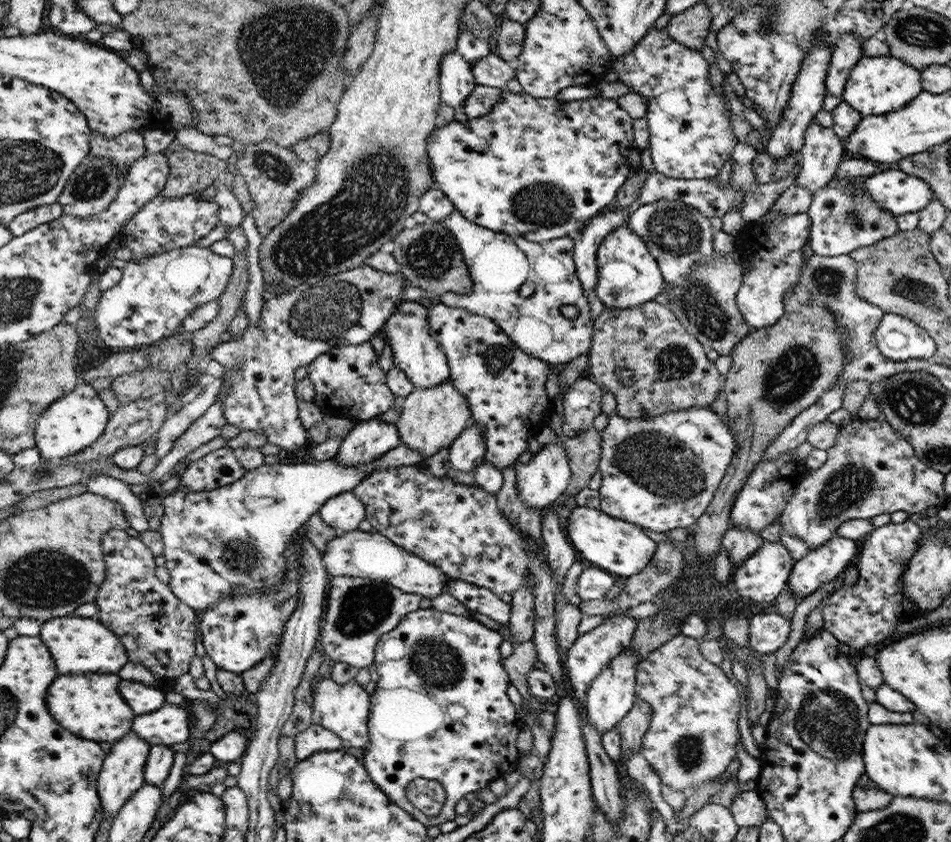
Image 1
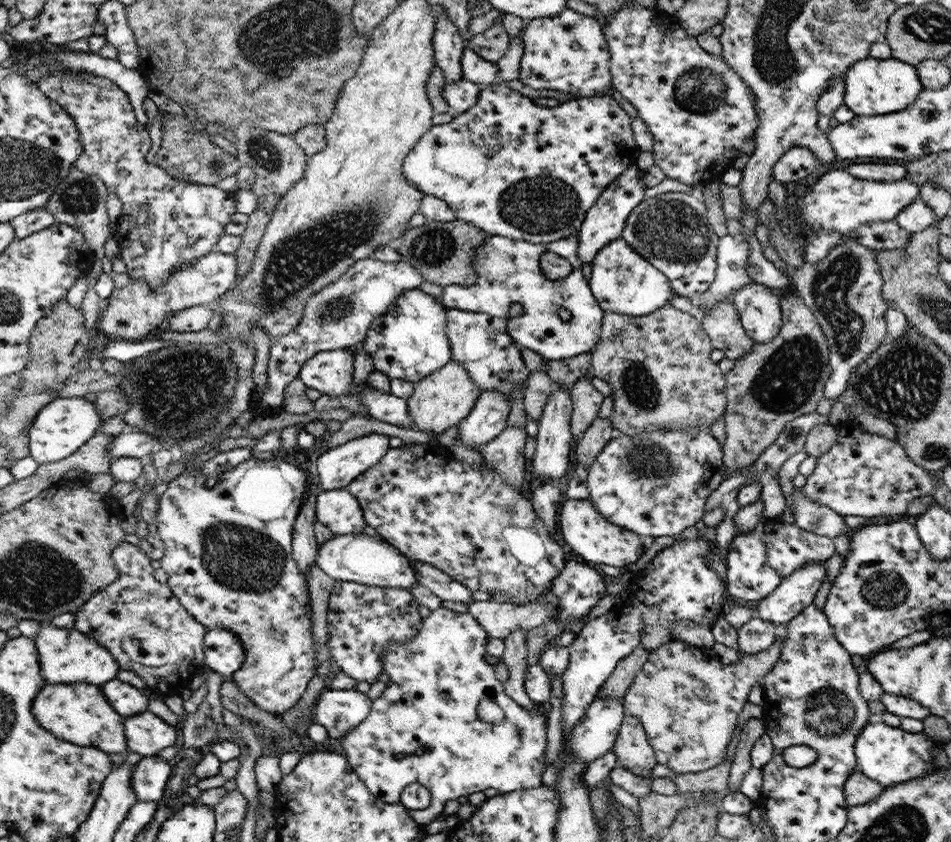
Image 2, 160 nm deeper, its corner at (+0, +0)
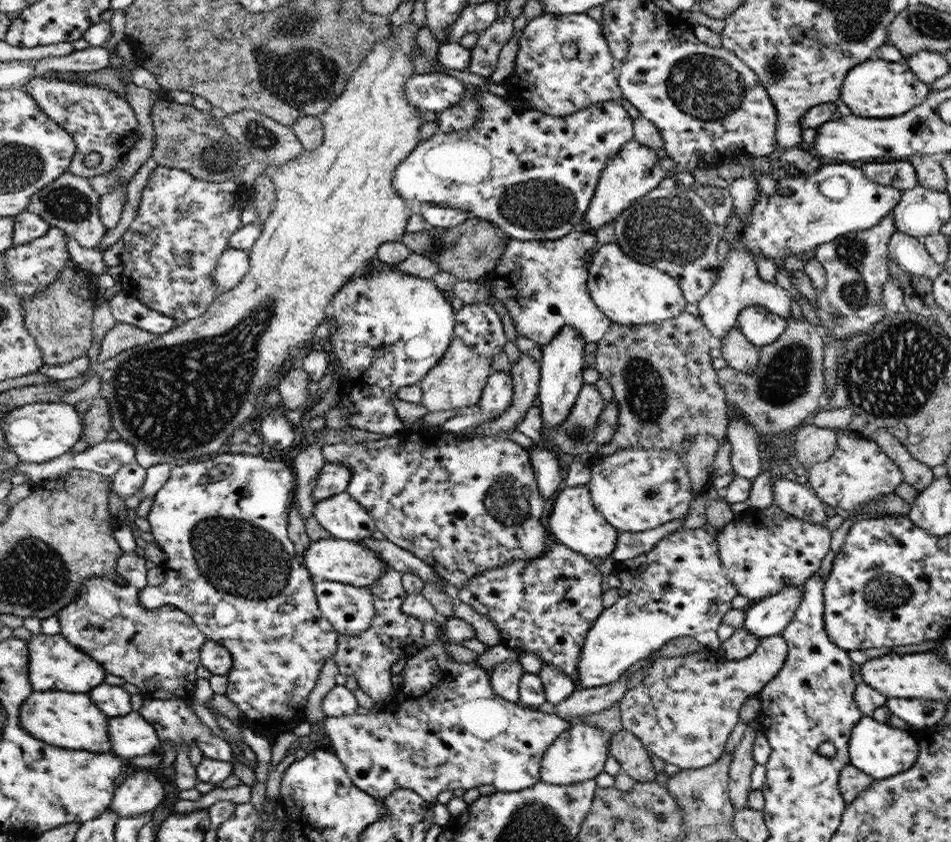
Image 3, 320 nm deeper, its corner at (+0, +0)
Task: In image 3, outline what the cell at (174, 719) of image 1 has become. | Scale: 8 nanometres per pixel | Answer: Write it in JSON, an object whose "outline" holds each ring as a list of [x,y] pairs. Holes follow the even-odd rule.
{"outline":[[[132,711],[121,717],[110,718],[110,737],[114,743],[116,756],[128,760],[134,756],[144,756],[160,751],[158,730],[139,712]]]}

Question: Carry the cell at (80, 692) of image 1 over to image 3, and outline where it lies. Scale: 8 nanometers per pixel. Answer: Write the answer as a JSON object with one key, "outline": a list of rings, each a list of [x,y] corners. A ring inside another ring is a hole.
{"outline":[[[50,690],[32,694],[32,698],[28,698],[28,706],[24,706],[24,726],[28,726],[36,738],[52,746],[91,753],[114,752],[114,743],[108,729],[110,717],[103,713],[88,693]]]}

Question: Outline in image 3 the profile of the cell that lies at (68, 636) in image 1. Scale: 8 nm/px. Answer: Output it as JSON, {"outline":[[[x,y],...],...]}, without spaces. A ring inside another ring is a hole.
{"outline":[[[58,633],[52,636],[38,634],[28,641],[30,657],[30,681],[35,692],[41,691],[72,691],[88,693],[96,686],[104,684],[107,671],[102,663],[98,663],[86,651],[80,650],[74,643],[68,641],[64,635]]]}

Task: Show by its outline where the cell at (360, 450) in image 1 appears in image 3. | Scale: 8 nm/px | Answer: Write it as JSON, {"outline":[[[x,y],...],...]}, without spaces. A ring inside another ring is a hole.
{"outline":[[[326,461],[326,465],[320,471],[316,486],[312,490],[313,501],[320,502],[325,498],[336,496],[343,493],[351,483],[352,470],[346,465],[340,465],[336,462]]]}

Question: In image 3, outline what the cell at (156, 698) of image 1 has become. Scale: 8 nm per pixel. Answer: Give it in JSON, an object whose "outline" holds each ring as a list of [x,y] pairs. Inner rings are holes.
{"outline":[[[103,684],[88,692],[108,717],[121,717],[132,712],[131,694],[122,686]]]}

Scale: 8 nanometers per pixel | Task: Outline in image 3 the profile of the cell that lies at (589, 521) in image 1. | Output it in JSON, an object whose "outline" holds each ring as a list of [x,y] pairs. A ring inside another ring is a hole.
{"outline":[[[588,485],[564,488],[552,499],[549,514],[548,528],[564,546],[588,558],[609,558],[614,552],[619,532],[599,513]]]}

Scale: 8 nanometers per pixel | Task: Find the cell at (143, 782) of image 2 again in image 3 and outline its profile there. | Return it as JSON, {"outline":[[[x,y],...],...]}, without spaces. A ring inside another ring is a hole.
{"outline":[[[128,770],[126,779],[116,787],[110,807],[120,818],[152,813],[164,798],[164,787],[153,773]]]}

